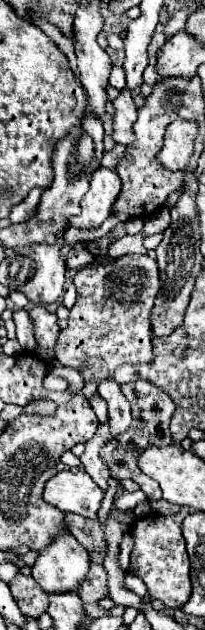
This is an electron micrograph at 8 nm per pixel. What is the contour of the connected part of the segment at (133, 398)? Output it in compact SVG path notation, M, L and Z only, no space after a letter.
M132 381L132 383L124 383L120 385L120 391L124 393L124 397L128 399L128 403L132 405L132 425L120 433L118 437L114 437L114 441L108 441L102 449L100 449L100 459L108 465L110 475L114 479L132 479L134 483L138 483L140 491L144 491L144 495L148 497L148 501L158 501L162 499L162 491L158 487L158 483L154 483L154 479L146 477L136 461L140 457L140 453L148 447L148 445L170 445L172 443L172 435L170 435L170 417L174 413L174 401L170 399L170 395L166 395L166 391L162 391L160 387L156 387L150 381Z

